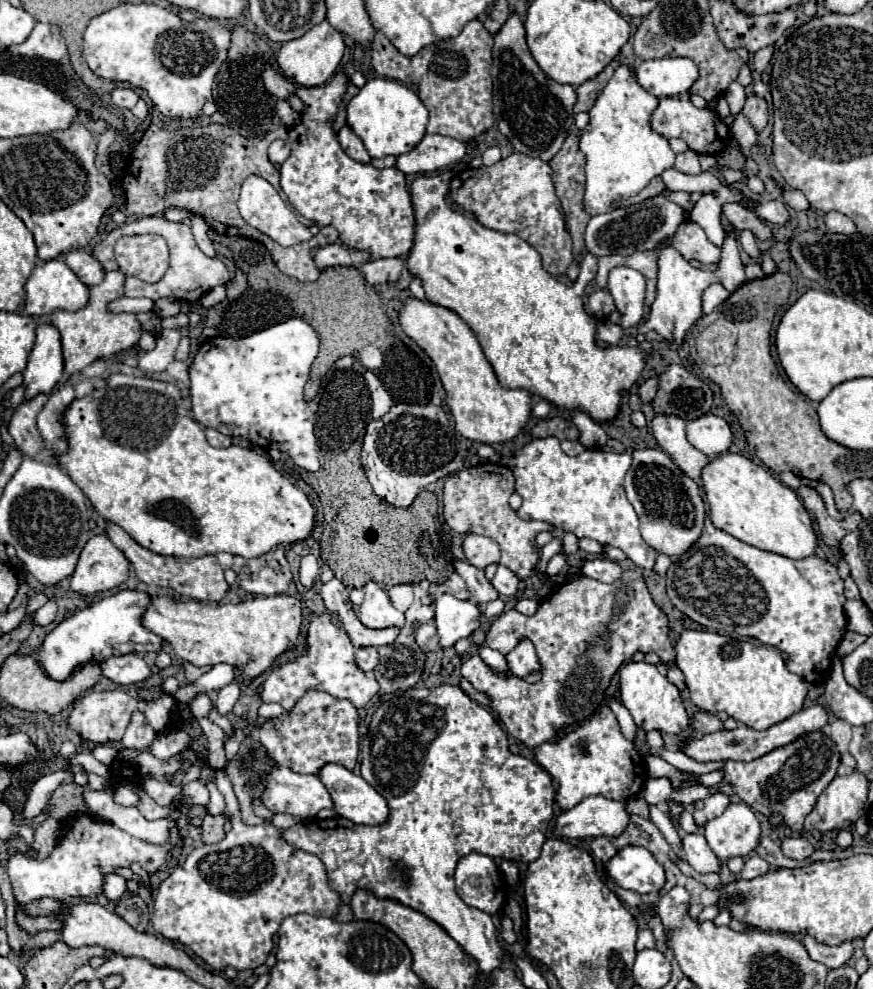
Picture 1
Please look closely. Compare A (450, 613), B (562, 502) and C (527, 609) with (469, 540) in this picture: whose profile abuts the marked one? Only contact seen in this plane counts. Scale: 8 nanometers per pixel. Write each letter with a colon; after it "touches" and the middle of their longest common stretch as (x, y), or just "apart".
A: apart
B: apart
C: apart

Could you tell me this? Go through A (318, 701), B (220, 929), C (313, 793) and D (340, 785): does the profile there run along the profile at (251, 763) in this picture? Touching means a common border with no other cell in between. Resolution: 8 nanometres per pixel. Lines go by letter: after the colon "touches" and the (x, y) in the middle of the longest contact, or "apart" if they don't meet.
A: touches (265, 748)
B: touches (246, 823)
C: touches (265, 781)
D: apart

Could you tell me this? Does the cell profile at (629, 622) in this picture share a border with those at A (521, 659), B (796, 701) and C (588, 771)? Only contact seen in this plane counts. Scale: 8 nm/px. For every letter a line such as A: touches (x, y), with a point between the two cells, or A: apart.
A: touches (533, 647)
B: touches (674, 650)
C: touches (583, 720)

